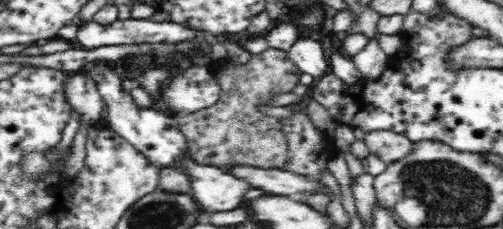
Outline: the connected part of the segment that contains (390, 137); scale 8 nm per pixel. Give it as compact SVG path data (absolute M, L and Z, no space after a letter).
M372 131L364 139L368 150L384 164L399 161L412 153L415 142L392 131Z

